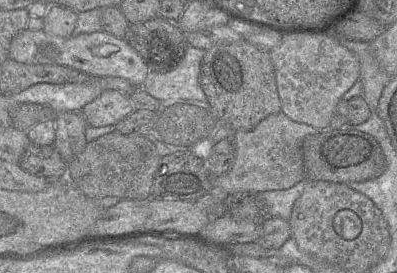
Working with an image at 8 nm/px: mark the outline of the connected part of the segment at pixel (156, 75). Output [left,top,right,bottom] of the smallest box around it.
[142,44,207,102]

